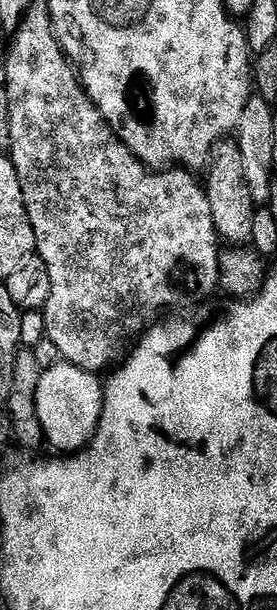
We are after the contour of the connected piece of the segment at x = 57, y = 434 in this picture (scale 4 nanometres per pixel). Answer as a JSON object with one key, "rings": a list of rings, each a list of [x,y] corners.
{"rings":[[[61,360],[43,369],[36,387],[36,415],[40,419],[43,438],[55,445],[62,455],[73,455],[93,439],[102,414],[102,390],[104,381],[99,374],[89,373]]]}

